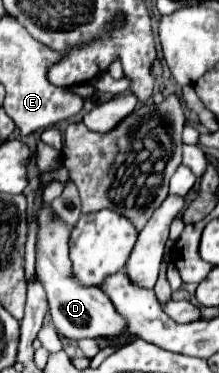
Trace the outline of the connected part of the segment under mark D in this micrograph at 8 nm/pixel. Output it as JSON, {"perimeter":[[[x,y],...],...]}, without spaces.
{"perimeter":[[[43,207],[39,211],[39,235],[37,235],[37,277],[43,283],[49,299],[49,313],[51,321],[59,335],[65,335],[69,339],[111,339],[117,341],[121,335],[125,335],[125,323],[121,315],[117,315],[115,307],[107,299],[105,293],[101,293],[95,287],[81,287],[81,283],[73,277],[71,271],[71,259],[69,259],[69,233],[71,227],[63,223],[61,219],[53,219],[53,211],[49,207]]]}

